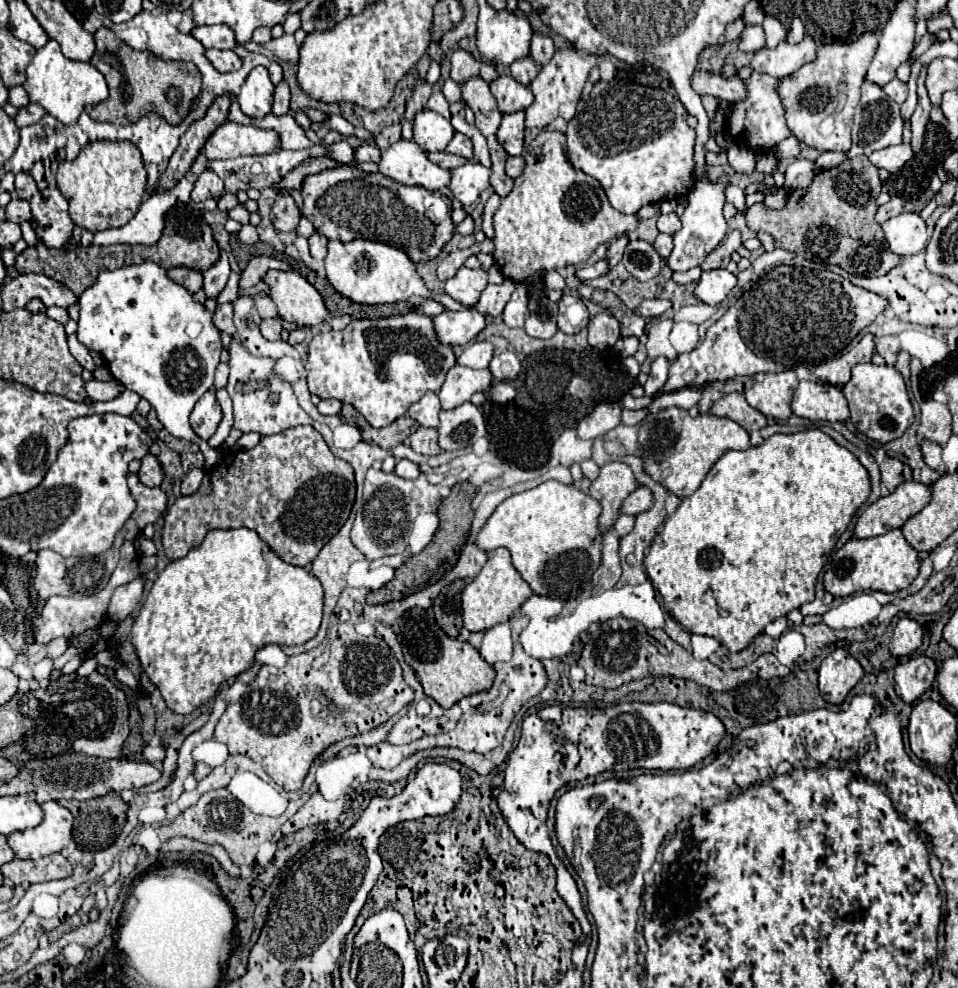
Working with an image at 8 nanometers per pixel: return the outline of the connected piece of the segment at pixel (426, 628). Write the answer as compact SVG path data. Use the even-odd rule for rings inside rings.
M424 609L406 611L394 625L394 631L398 635L398 641L402 643L402 653L406 657L406 663L420 677L424 693L444 709L450 709L462 697L482 693L492 687L496 677L496 671L492 669L492 665L488 665L468 641L450 639L438 627L430 611L424 611Z

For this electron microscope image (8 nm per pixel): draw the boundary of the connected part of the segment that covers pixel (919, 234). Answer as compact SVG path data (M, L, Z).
M902 213L894 219L888 219L884 225L884 235L890 245L890 251L900 257L910 257L920 253L928 243L926 223L916 213Z

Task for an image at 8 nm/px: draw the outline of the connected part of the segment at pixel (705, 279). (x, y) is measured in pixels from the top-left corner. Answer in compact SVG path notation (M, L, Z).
M712 269L704 271L700 277L700 283L696 287L696 297L708 305L718 305L726 299L726 295L734 289L736 285L736 275L726 271L726 269Z

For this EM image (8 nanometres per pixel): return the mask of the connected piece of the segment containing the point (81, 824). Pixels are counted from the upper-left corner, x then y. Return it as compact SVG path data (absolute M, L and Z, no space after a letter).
M118 793L90 801L60 801L74 815L74 841L80 849L98 851L110 847L122 833L128 805Z

